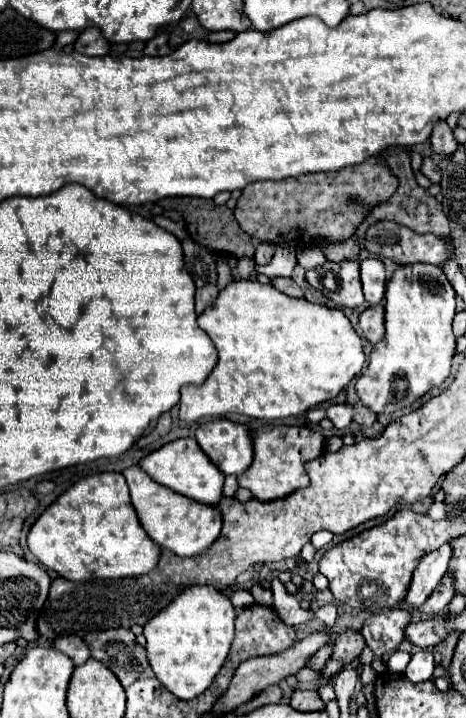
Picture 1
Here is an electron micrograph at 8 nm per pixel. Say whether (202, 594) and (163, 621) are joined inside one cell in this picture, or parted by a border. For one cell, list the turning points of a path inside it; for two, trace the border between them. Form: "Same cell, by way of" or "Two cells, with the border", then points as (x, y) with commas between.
Same cell, by way of (174, 615)

